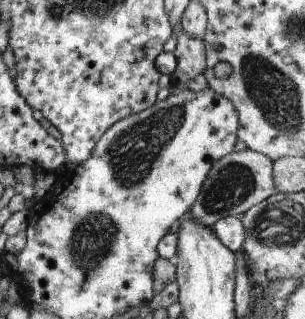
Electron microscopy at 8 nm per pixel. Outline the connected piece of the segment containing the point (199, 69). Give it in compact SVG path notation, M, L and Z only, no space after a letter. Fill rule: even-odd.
M182 29L177 34L177 45L173 53L177 60L177 66L172 74L170 91L180 93L187 88L191 78L197 78L204 74L207 68L206 43L201 38L189 36Z

